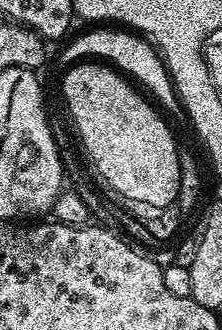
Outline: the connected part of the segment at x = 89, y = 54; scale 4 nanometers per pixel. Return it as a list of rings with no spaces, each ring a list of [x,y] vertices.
[[[96,26],[93,28],[96,29],[76,37],[65,46],[60,54],[62,65],[72,66],[81,60],[99,60],[108,63],[111,67],[122,72],[123,75],[134,79],[143,89],[148,88],[147,93],[167,115],[172,118],[173,116],[182,118],[184,109],[178,97],[177,88],[171,82],[165,61],[149,39],[126,28],[114,26]]]

